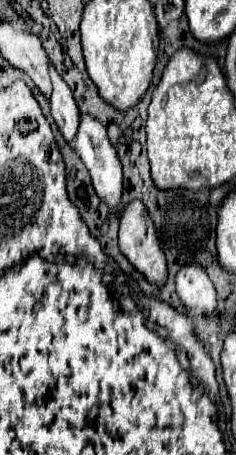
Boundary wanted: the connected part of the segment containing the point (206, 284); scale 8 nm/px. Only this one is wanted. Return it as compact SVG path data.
M186 263L176 275L176 293L182 303L202 313L212 313L216 307L214 285L200 263Z

